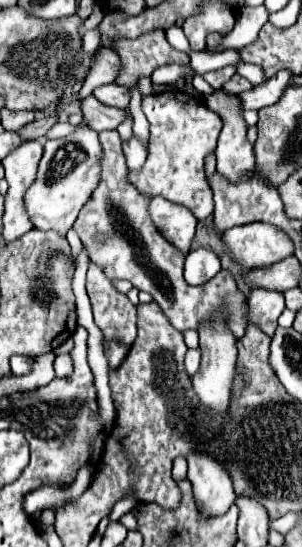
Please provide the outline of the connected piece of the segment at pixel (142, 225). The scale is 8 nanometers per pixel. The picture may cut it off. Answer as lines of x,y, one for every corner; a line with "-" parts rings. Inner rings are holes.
102,132
100,142
104,146
104,156
100,162
102,180
72,226
92,262
102,266
110,280
130,280
138,290
148,292
176,330
198,328
200,322
210,318
216,308
222,308
224,304
230,316
230,330
236,338
242,338
246,330
246,296
236,288
234,276
228,270
220,270
214,280
208,280
202,286
190,286
182,276
182,252
158,232
148,216
146,206
150,198
142,196
134,184
126,180
128,166
118,132
-
96,232
108,234
104,244
96,244

